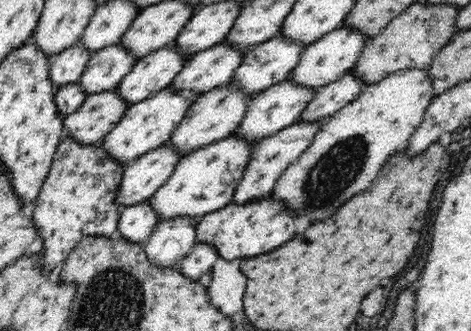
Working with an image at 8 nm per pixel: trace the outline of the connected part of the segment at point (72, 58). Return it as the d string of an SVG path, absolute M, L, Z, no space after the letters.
M81 41L50 56L50 77L59 87L78 82L94 52Z

